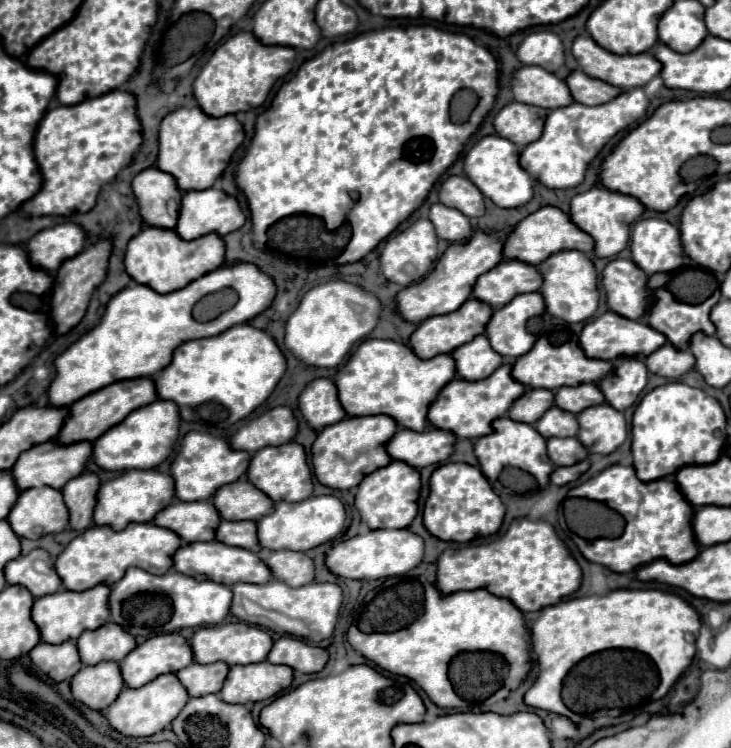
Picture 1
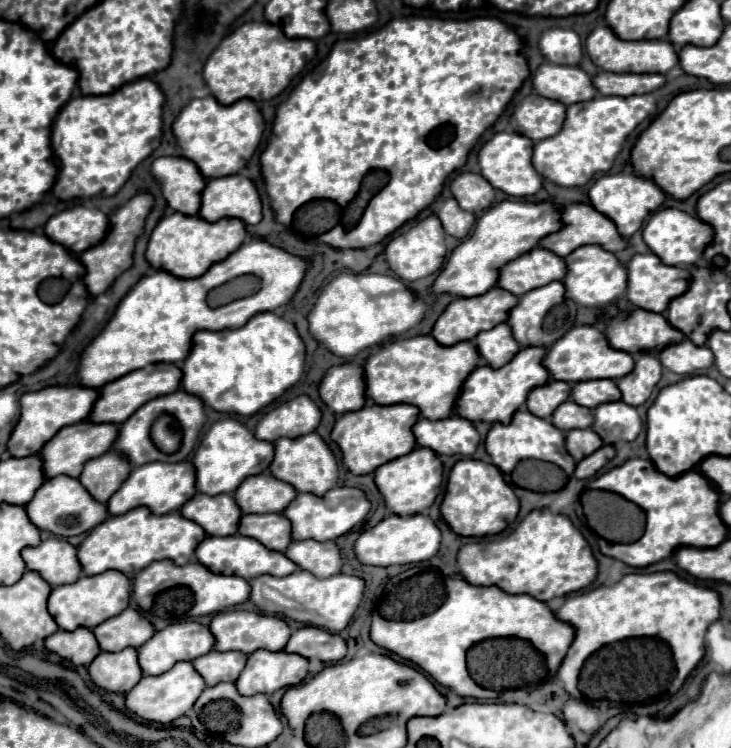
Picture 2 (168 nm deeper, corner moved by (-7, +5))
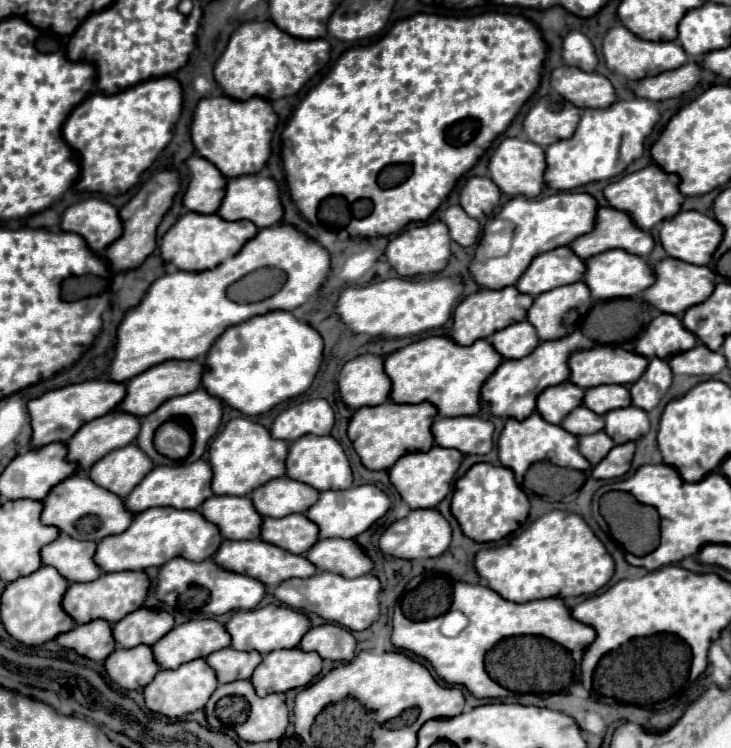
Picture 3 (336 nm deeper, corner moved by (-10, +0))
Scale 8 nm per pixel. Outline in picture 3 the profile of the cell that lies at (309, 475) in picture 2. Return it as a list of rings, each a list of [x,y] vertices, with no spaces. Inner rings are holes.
[[[303,435],[289,447],[287,455],[287,475],[291,479],[303,481],[317,491],[327,491],[327,489],[347,489],[353,485],[353,471],[351,463],[343,451],[343,447],[331,437],[317,437],[317,435]]]

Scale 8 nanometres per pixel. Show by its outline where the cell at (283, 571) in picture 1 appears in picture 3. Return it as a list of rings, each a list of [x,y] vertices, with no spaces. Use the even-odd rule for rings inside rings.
[[[319,539],[305,557],[317,569],[339,573],[347,579],[361,577],[373,569],[373,561],[353,539]]]

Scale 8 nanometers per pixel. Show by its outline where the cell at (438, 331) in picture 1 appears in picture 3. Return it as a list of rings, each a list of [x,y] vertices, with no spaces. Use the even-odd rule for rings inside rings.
[[[503,287],[503,289],[481,289],[469,297],[465,297],[459,307],[455,309],[455,323],[453,323],[453,341],[459,345],[473,345],[477,339],[487,339],[495,331],[501,331],[513,323],[525,321],[527,311],[533,303],[531,295],[519,293],[517,287]]]

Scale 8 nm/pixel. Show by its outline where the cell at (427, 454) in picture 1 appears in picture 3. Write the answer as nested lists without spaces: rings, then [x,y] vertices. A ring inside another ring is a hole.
[[[479,415],[437,417],[433,423],[435,443],[459,449],[465,455],[489,453],[493,447],[493,431],[495,425]]]

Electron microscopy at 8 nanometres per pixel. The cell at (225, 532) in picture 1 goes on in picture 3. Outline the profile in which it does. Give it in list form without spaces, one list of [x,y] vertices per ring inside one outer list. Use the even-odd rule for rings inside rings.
[[[293,513],[281,519],[265,517],[261,539],[275,543],[277,547],[283,547],[285,551],[291,551],[295,555],[303,555],[317,543],[319,527],[315,527],[315,523],[311,523],[301,513]]]

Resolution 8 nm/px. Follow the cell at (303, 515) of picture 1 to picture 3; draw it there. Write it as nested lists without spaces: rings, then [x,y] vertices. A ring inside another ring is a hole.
[[[359,485],[343,491],[323,491],[319,501],[307,511],[307,517],[319,525],[319,537],[341,537],[355,539],[363,531],[367,531],[377,519],[381,519],[391,507],[391,499],[385,491],[375,485]],[[339,495],[339,505],[337,505]]]

